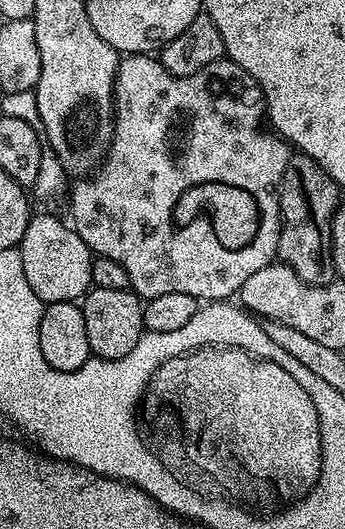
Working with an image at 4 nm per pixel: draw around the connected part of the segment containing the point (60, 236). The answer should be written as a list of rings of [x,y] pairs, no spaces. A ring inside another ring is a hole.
[[[33,214],[18,248],[26,281],[45,304],[71,303],[92,287],[93,253],[79,233],[64,223],[52,215]]]

